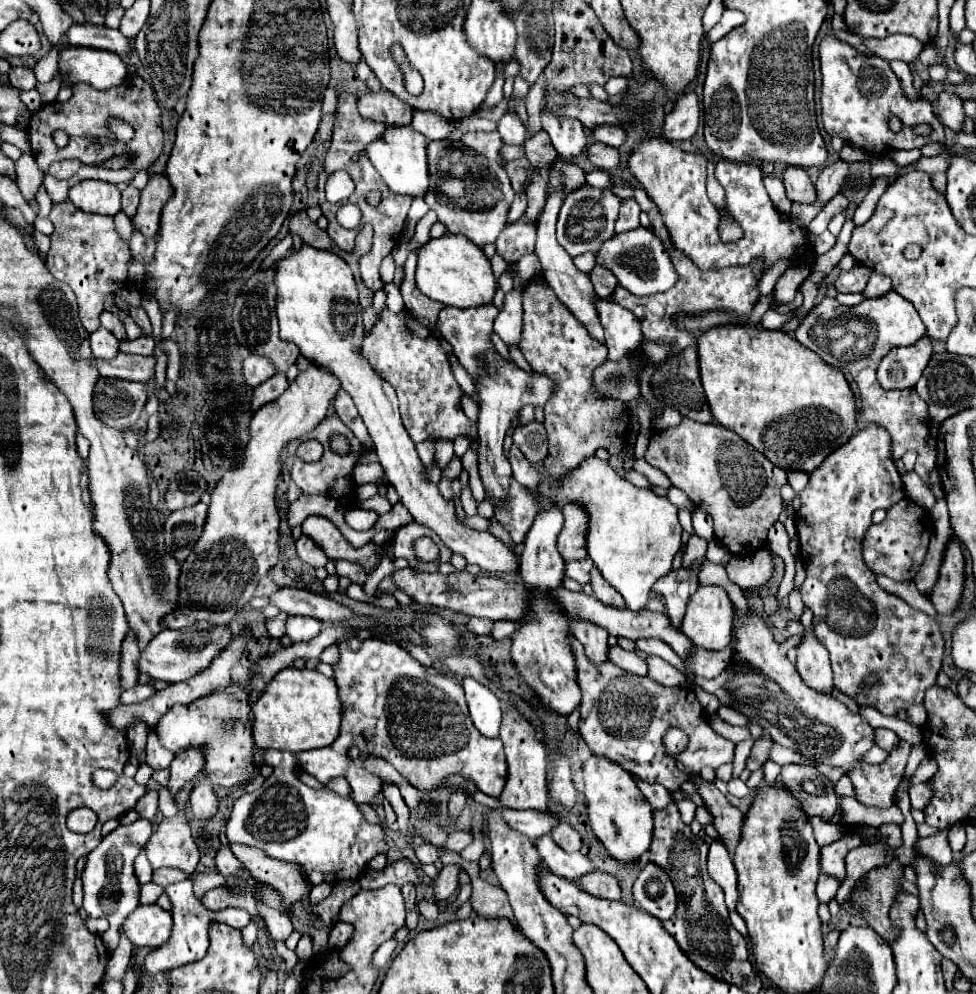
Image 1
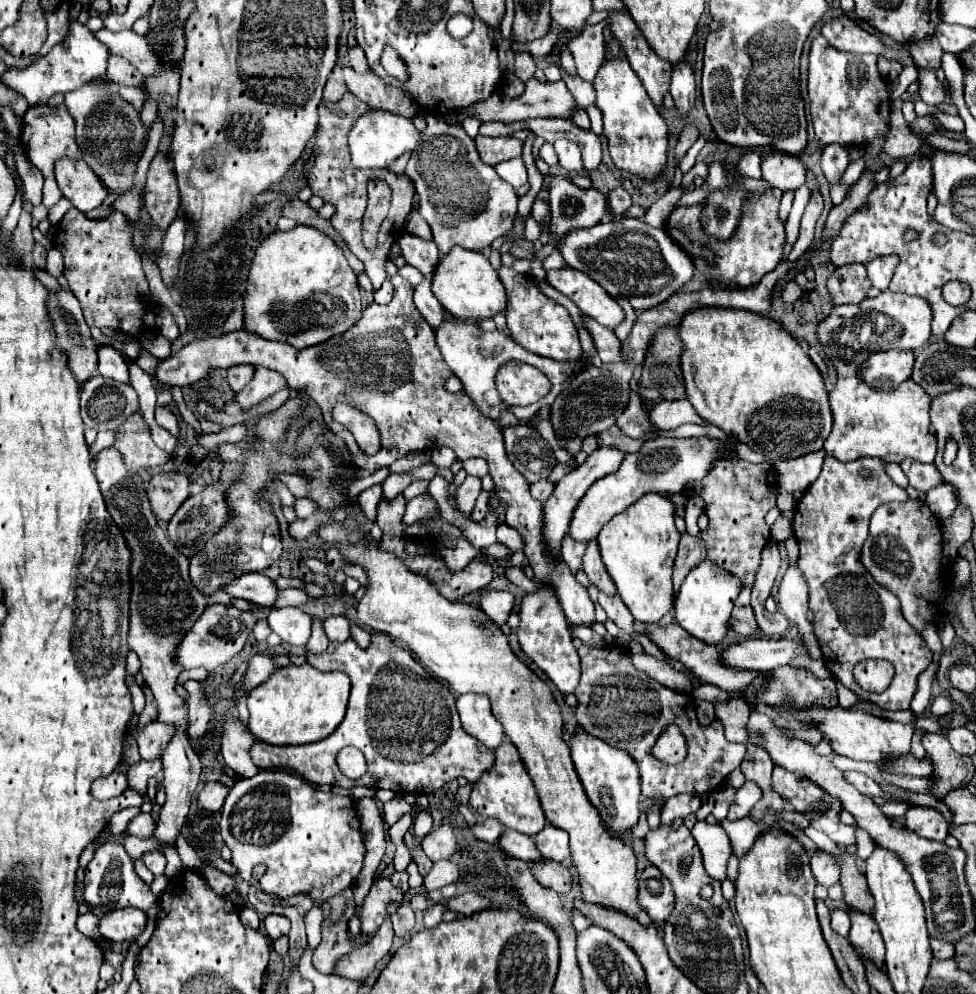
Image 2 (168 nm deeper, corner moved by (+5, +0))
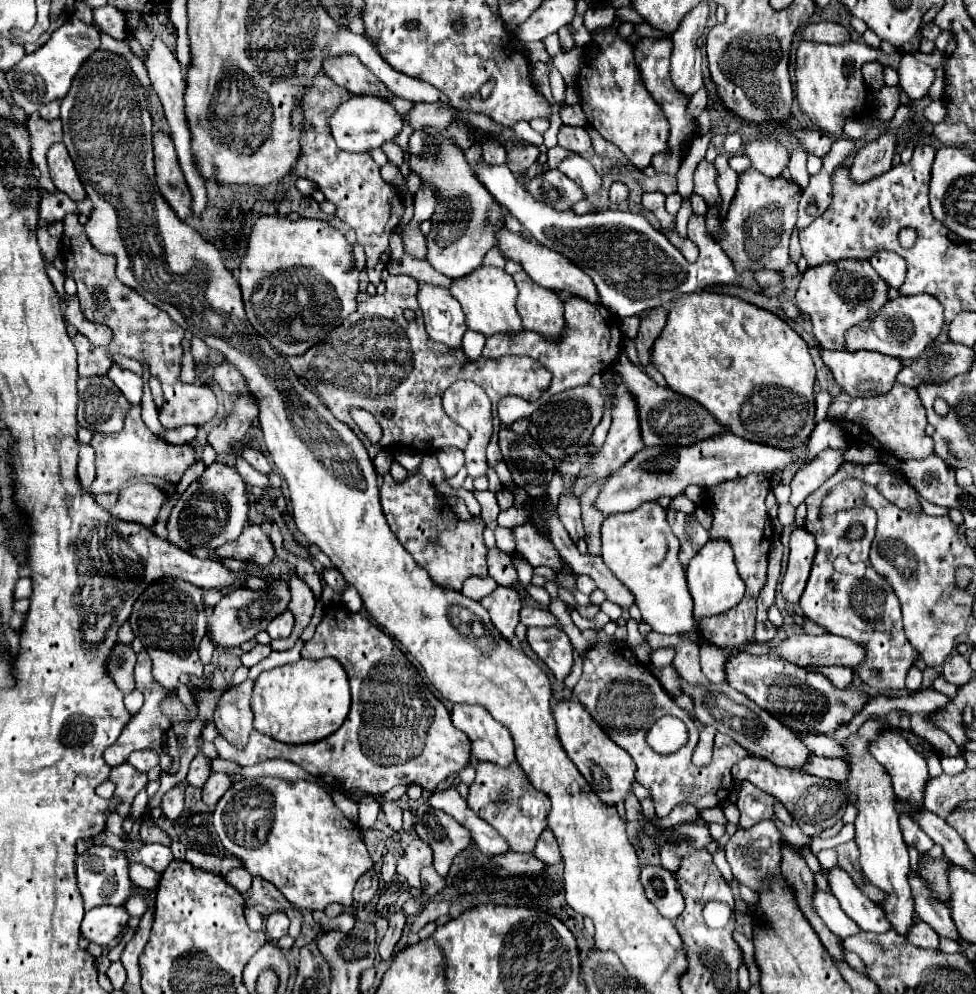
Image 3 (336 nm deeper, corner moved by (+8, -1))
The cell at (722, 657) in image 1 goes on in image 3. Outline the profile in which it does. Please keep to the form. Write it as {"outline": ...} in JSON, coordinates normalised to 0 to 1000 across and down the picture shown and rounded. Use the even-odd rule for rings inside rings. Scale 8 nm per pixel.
{"outline":[[[853,638],[810,640],[796,650],[794,658],[823,672],[827,670],[878,672],[882,664],[886,664],[886,654],[882,652],[882,648]]]}

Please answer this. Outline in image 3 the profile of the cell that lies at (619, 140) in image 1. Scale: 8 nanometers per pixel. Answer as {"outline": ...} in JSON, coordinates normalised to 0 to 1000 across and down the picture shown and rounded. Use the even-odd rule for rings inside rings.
{"outline":[[[565,62],[561,63],[561,68],[563,80],[565,80],[565,91],[567,91],[567,101],[569,101],[571,105],[577,107],[577,99],[579,99],[579,82],[577,82],[573,70],[571,70]]]}

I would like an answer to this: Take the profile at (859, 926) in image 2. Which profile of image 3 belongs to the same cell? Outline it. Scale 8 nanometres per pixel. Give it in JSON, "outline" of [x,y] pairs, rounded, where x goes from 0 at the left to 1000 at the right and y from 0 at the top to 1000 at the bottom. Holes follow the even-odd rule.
{"outline":[[[853,871],[847,879],[849,893],[862,907],[864,918],[874,924],[882,936],[886,938],[909,938],[911,926],[907,926],[907,918],[903,918],[901,909],[894,909],[876,889],[874,883],[860,871]]]}

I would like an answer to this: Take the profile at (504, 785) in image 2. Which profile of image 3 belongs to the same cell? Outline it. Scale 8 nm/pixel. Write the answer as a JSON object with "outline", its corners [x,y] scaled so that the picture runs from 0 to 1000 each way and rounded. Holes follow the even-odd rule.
{"outline":[[[491,767],[487,787],[481,791],[478,809],[522,847],[526,857],[546,857],[550,843],[560,833],[563,803],[554,795],[546,793],[532,769],[513,773],[509,769]]]}

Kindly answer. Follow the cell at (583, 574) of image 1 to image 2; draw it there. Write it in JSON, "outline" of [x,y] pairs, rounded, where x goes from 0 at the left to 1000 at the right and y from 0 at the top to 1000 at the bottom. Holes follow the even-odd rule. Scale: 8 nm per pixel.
{"outline":[[[580,536],[578,544],[576,544],[576,562],[578,566],[584,570],[586,578],[590,578],[596,572],[596,558],[598,558],[600,548],[592,546],[588,542],[584,542],[584,538]]]}

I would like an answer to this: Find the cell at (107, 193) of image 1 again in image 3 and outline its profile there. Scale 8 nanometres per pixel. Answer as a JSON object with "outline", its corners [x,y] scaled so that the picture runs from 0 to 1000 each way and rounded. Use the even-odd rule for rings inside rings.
{"outline":[[[63,143],[54,145],[48,153],[48,163],[50,163],[52,181],[58,187],[58,191],[67,193],[77,203],[83,203],[87,199],[87,189],[81,183],[81,177],[77,173],[75,161],[71,159],[71,153],[69,153],[67,145],[63,145]]]}

